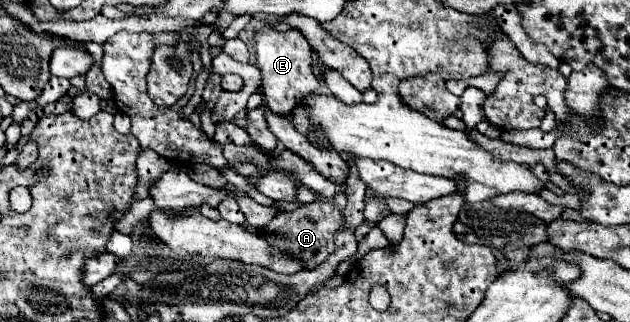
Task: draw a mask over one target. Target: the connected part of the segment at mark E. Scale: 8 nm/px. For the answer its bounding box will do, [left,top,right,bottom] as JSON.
[255,24,319,114]

